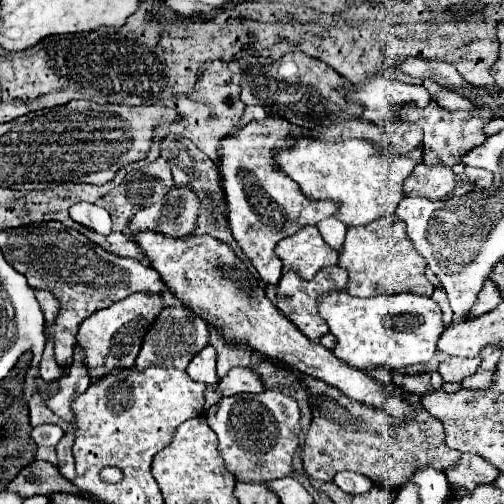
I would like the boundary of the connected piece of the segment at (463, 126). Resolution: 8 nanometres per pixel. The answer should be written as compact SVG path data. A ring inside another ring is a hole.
M434 98L424 108L416 104L406 104L406 108L400 108L402 120L412 120L420 124L424 130L424 164L428 166L440 164L440 162L446 166L458 164L464 152L484 144L484 140L488 138L488 134L484 134L484 126L498 116L500 114L488 106L474 106L470 110L448 110L448 108L442 108Z

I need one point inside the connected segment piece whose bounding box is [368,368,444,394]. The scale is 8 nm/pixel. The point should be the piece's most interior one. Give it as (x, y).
(419, 383)

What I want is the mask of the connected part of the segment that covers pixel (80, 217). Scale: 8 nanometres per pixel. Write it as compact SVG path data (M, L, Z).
M78 202L70 208L70 218L82 226L88 226L100 234L110 234L112 222L106 208L92 202Z

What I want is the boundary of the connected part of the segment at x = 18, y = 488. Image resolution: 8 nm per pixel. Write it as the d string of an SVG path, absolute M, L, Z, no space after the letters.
M32 462L28 464L28 468L24 468L10 484L8 488L10 492L16 492L20 498L30 498L30 496L50 496L54 492L70 492L76 494L76 488L72 482L64 480L64 476L60 476L58 468L54 470L54 466L50 462Z

